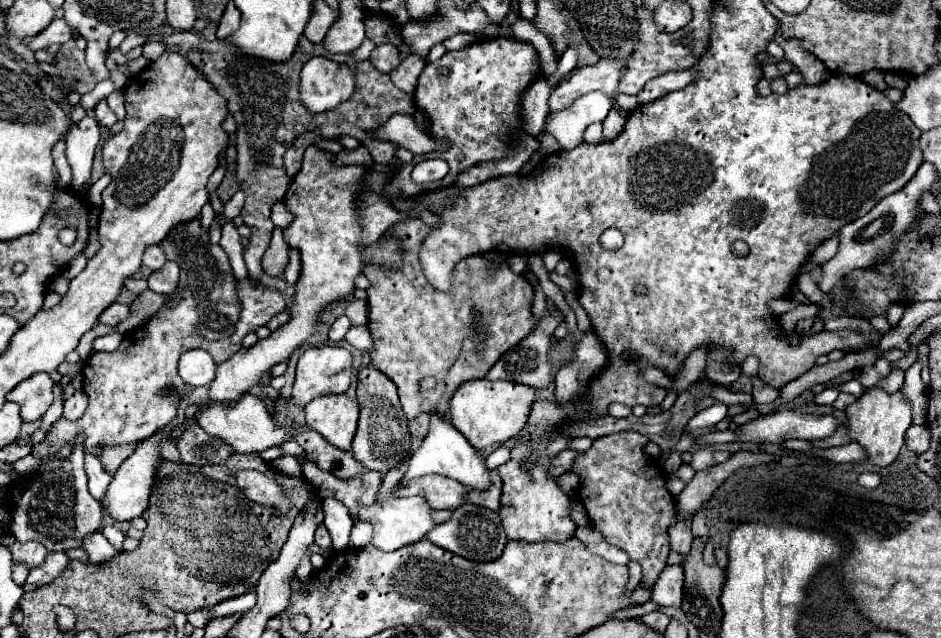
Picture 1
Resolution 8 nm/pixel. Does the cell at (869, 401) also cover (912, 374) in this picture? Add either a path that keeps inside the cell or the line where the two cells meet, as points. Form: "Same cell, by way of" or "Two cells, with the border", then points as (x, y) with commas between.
Two cells, with the border (903, 387), (904, 392), (907, 394), (909, 398), (909, 401), (911, 401), (912, 403), (912, 424)

